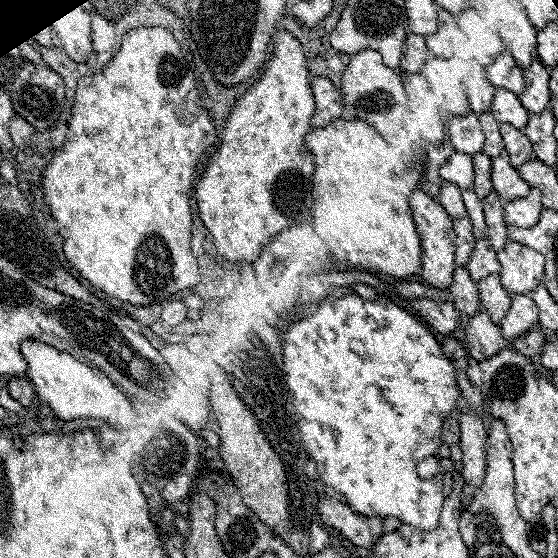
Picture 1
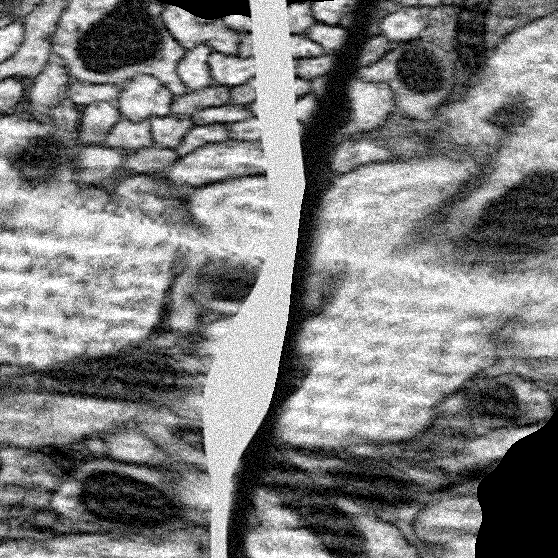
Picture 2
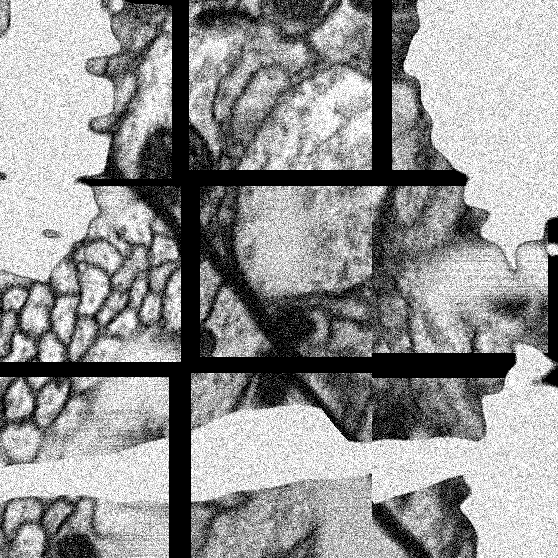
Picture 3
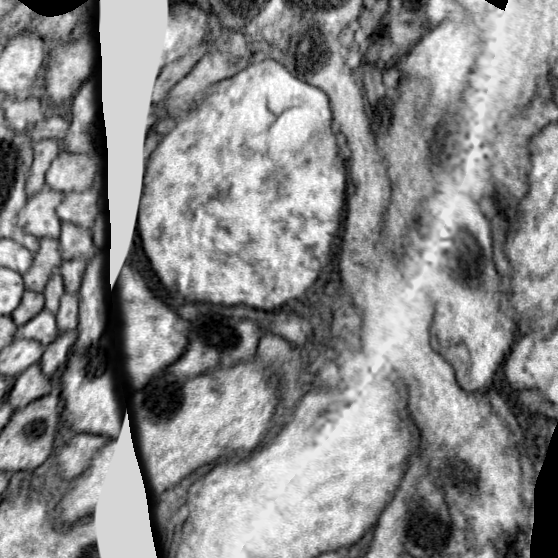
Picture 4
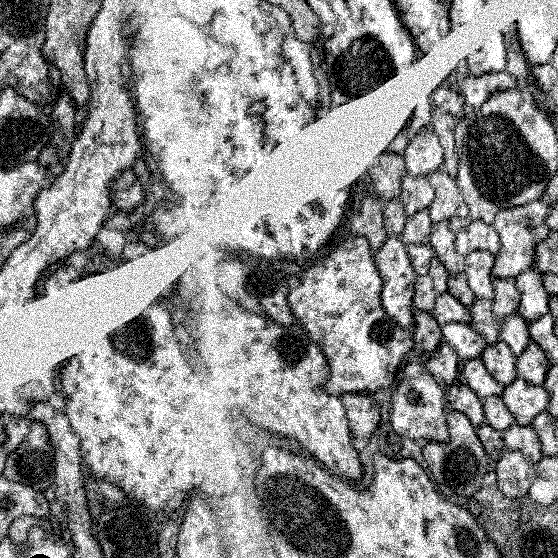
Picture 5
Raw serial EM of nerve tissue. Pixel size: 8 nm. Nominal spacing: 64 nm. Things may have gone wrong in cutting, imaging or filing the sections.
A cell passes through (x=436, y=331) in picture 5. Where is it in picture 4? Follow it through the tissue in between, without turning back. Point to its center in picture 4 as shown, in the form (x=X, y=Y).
(x=56, y=355)

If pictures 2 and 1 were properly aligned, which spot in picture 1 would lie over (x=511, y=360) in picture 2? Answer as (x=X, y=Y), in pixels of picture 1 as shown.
(x=74, y=75)

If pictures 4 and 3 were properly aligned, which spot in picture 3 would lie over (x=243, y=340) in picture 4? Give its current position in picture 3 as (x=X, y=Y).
(x=315, y=324)

